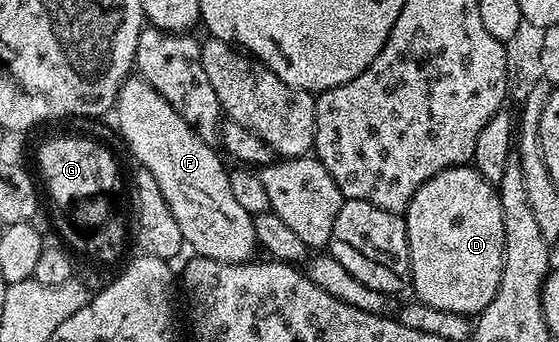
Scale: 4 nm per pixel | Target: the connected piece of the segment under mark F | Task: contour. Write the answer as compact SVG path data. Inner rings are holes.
M139 77L124 80L116 98L115 114L120 114L120 135L128 142L132 155L139 166L147 169L158 181L158 189L162 189L162 197L166 197L166 205L170 205L170 213L174 213L174 221L178 221L178 229L182 229L182 237L189 248L193 247L196 255L204 255L214 261L223 263L247 263L253 258L252 251L257 250L252 215L238 205L238 200L230 190L228 180L229 168L224 167L225 160L221 152L204 138L176 112L174 105Z

